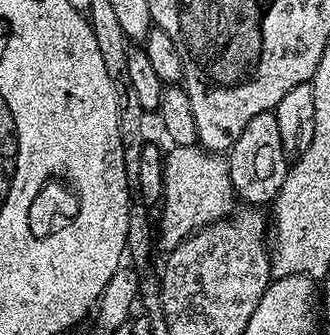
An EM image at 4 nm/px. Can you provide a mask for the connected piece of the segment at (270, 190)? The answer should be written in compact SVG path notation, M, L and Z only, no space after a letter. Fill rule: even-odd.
M276 111L255 114L255 118L243 126L243 134L239 134L229 149L227 159L227 178L233 184L236 199L249 206L272 205L287 178L291 163L283 146L283 137L279 135Z

